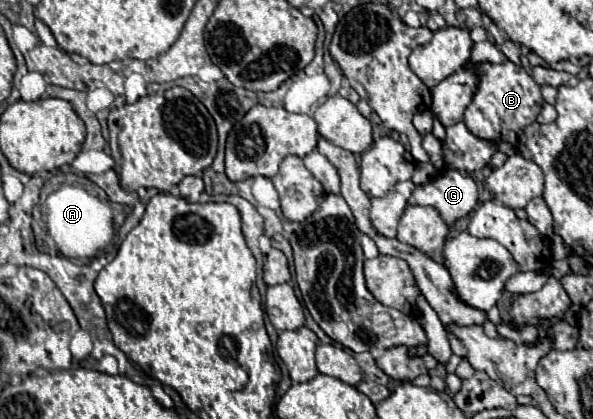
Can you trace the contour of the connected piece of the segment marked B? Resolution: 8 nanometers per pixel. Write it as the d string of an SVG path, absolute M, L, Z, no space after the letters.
M512 62L506 64L480 64L480 84L464 112L464 124L468 130L484 140L490 142L510 142L516 144L518 134L526 124L532 124L542 110L542 94L540 86L534 78L522 68Z

